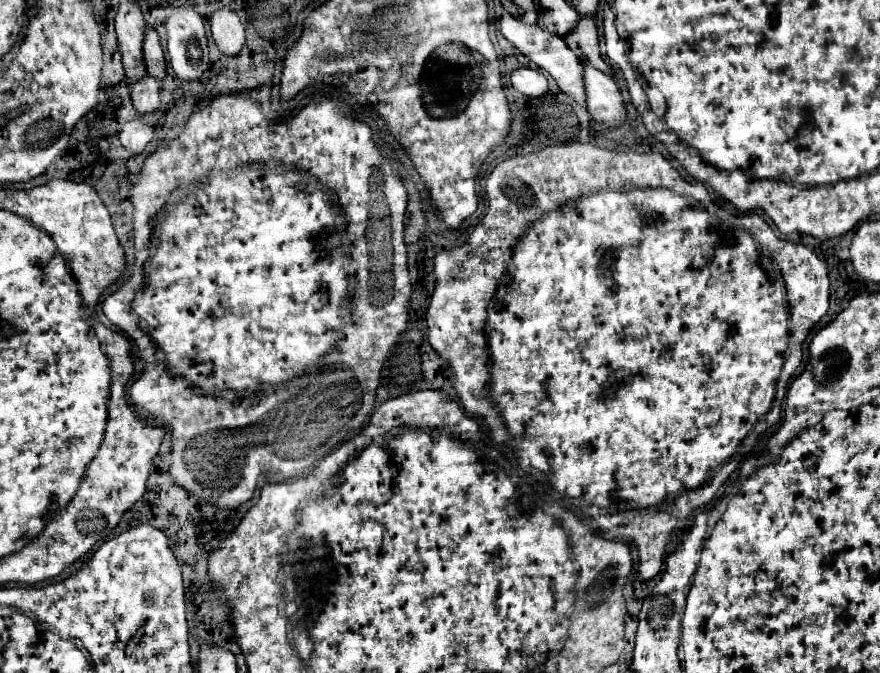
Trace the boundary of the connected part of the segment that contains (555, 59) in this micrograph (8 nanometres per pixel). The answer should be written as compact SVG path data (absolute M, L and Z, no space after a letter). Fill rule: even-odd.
M504 13L500 19L500 31L502 35L522 53L526 55L532 63L536 63L540 69L548 71L554 81L558 83L558 87L570 95L576 103L584 105L584 83L582 83L582 65L580 65L580 59L574 55L574 51L568 49L568 45L564 43L564 39L560 35L552 35L548 31L544 31L538 23L524 23L520 17L516 15L508 15Z

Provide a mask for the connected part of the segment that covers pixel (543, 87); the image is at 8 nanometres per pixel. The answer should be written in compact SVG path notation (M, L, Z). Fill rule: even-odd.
M516 67L510 75L510 81L516 91L520 91L526 97L540 97L548 91L546 77L530 67Z

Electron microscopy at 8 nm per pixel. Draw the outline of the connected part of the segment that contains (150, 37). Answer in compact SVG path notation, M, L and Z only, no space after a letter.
M146 25L146 35L144 35L144 61L146 61L146 69L148 69L148 75L156 77L156 79L162 79L164 77L164 67L166 67L166 59L164 59L164 53L162 53L162 47L160 47L160 39L158 39L158 33L154 27Z

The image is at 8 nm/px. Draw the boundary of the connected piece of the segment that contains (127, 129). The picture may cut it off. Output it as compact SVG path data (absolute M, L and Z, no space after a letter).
M132 119L132 121L124 123L124 127L120 131L122 147L126 147L134 155L142 153L146 149L146 145L152 141L152 137L154 137L154 129L140 119Z

